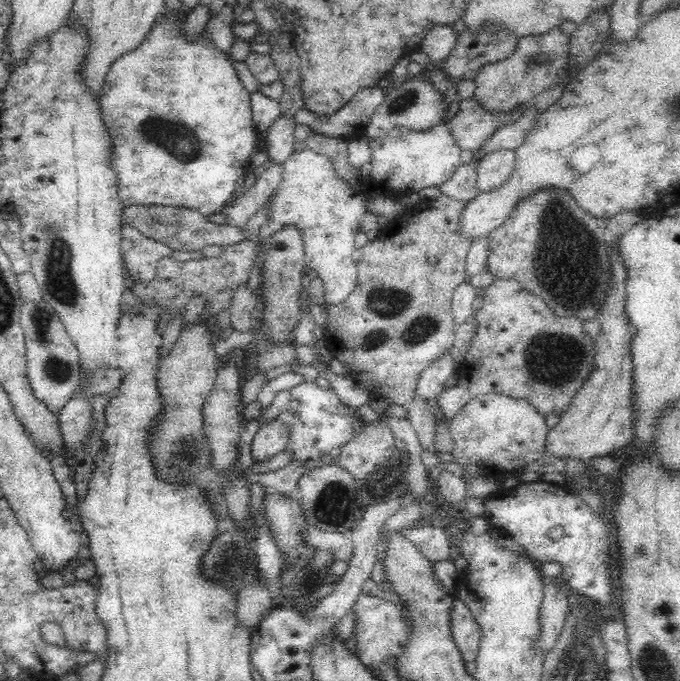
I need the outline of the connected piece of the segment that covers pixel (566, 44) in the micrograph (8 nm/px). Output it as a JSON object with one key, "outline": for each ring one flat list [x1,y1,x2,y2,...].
{"outline":[[559,29,547,34,520,37,516,50,508,58,480,68,473,78,475,89,472,97,492,112,516,110,520,104,531,102,540,92,554,86,558,72,568,62,570,45,570,37,566,37]]}

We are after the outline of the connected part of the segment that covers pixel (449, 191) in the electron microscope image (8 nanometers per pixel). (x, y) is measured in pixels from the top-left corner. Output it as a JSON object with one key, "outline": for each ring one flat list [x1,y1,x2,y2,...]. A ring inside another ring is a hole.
{"outline":[[476,159,468,163,461,163,446,182,437,186,438,190,442,195,467,203,479,194,477,168]]}

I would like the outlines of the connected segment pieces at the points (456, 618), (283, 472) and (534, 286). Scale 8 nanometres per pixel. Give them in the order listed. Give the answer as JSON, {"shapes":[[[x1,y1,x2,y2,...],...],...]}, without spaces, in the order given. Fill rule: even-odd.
{"shapes":[[[456,596,453,597,450,624,452,640,456,648,459,648,462,660,465,660,465,662,474,661,478,656,482,631,472,618,472,612]],[[293,460,276,471,266,473,252,473,246,471,242,477,249,482,256,482,264,487,267,494,278,493,284,495,292,501,299,501,297,494,297,484,304,472,304,465,297,460]],[[548,187,520,199,504,224,488,235,487,268,501,279,516,279,558,316,597,319,611,281,604,236,607,218,593,217,566,190]]]}

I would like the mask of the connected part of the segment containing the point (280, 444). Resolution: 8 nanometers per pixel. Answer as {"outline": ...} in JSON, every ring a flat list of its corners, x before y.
{"outline":[[277,418,266,422,257,429,250,444,250,452,254,463,266,461,274,454,285,450,290,436,289,426]]}

